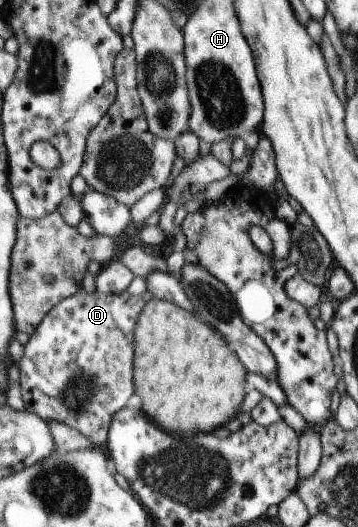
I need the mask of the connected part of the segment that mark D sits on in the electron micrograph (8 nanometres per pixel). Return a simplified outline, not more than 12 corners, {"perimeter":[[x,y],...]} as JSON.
{"perimeter":[[128,291],[54,306],[18,363],[24,409],[106,447],[134,395]]}

